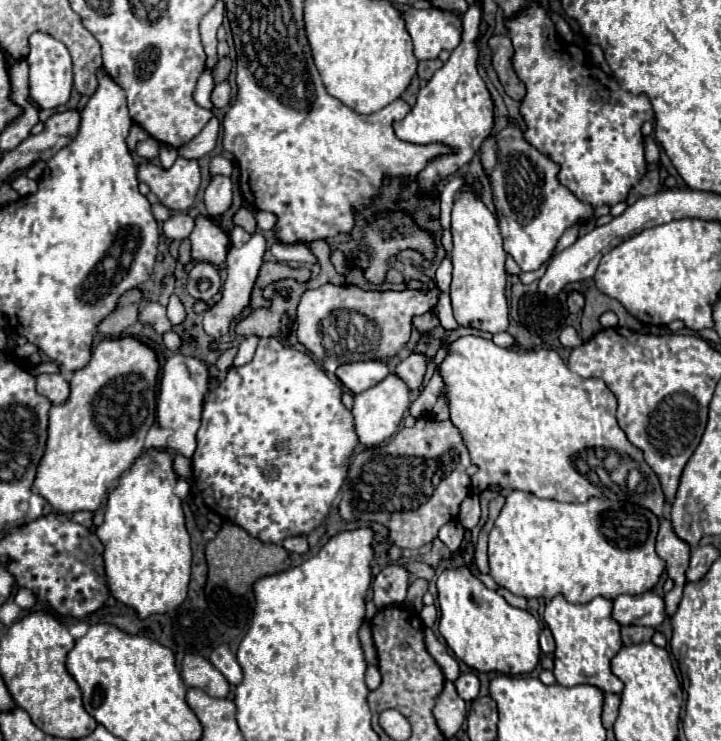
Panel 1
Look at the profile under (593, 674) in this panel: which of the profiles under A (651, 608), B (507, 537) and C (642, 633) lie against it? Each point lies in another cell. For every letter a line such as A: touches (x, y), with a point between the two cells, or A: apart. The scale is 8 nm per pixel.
A: touches (613, 617)
B: touches (579, 603)
C: touches (621, 636)

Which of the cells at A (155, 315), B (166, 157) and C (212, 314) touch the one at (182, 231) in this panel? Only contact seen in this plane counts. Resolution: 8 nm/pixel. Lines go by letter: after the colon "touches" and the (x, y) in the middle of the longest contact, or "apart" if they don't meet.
A: apart
B: apart
C: apart

